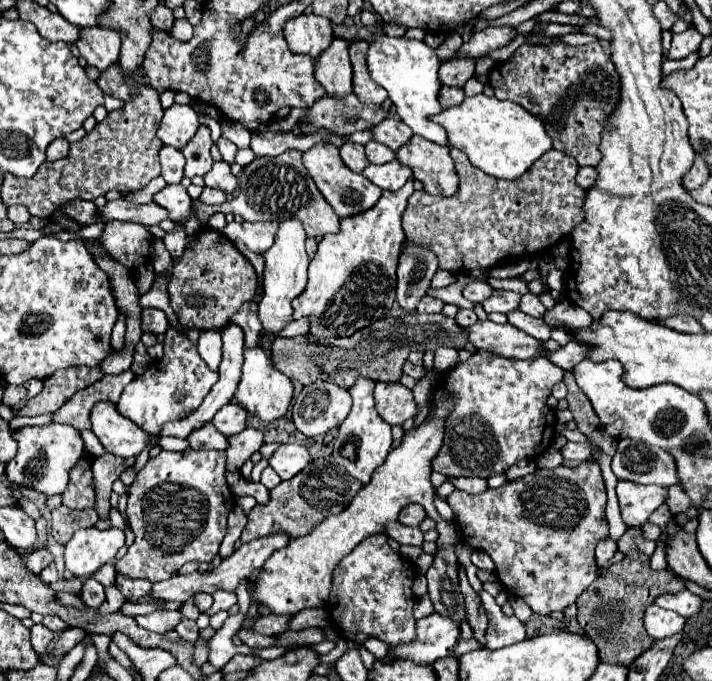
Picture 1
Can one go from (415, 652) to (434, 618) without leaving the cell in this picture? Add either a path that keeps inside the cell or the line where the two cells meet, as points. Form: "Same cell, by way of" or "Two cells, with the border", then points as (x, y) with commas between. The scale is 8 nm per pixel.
Same cell, by way of (431, 650), (443, 641)

